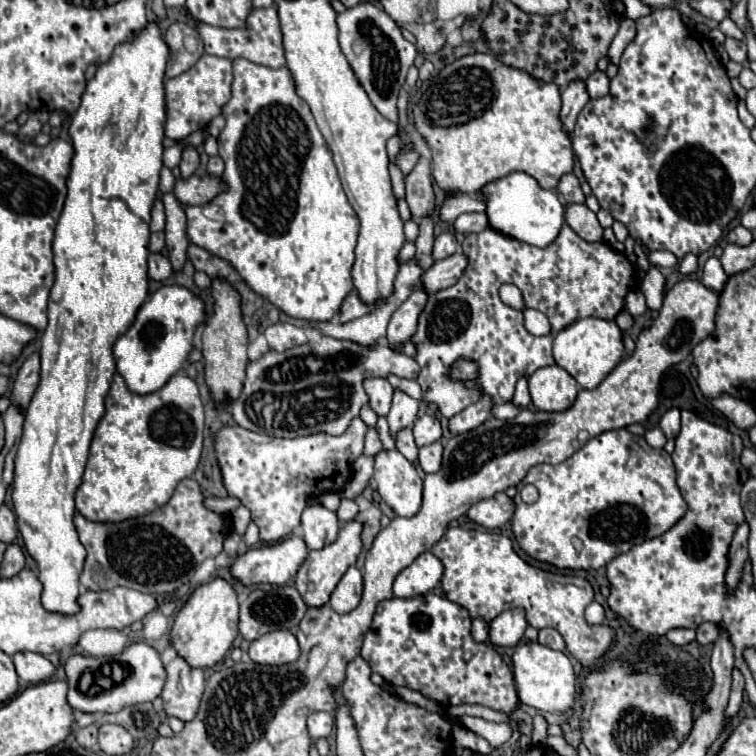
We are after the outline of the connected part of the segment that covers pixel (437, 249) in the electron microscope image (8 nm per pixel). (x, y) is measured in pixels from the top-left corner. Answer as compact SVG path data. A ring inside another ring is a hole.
M443 231L439 237L435 237L435 245L433 245L433 259L445 259L453 253L459 251L459 243L455 239L455 233L451 231Z

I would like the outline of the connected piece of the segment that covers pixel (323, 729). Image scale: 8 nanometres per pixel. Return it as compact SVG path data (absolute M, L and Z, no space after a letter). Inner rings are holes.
M311 713L307 719L307 727L309 727L309 735L311 739L319 739L319 737L327 737L333 731L335 719L331 713Z

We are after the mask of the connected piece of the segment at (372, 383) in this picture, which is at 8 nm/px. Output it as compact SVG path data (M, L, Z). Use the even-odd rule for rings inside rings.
M367 379L365 391L369 395L369 405L375 409L375 413L385 417L391 409L391 401L393 401L393 393L395 393L395 389L389 385L389 381L387 379Z

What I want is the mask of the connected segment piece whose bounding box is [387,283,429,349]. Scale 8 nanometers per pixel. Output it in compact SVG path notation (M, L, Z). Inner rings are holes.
M417 283L411 289L409 299L393 313L389 327L387 327L387 341L389 341L391 349L395 349L403 341L411 339L411 335L415 333L415 327L417 327L419 313L423 311L423 307L427 303L427 297L429 297L429 293L425 291L423 283Z

